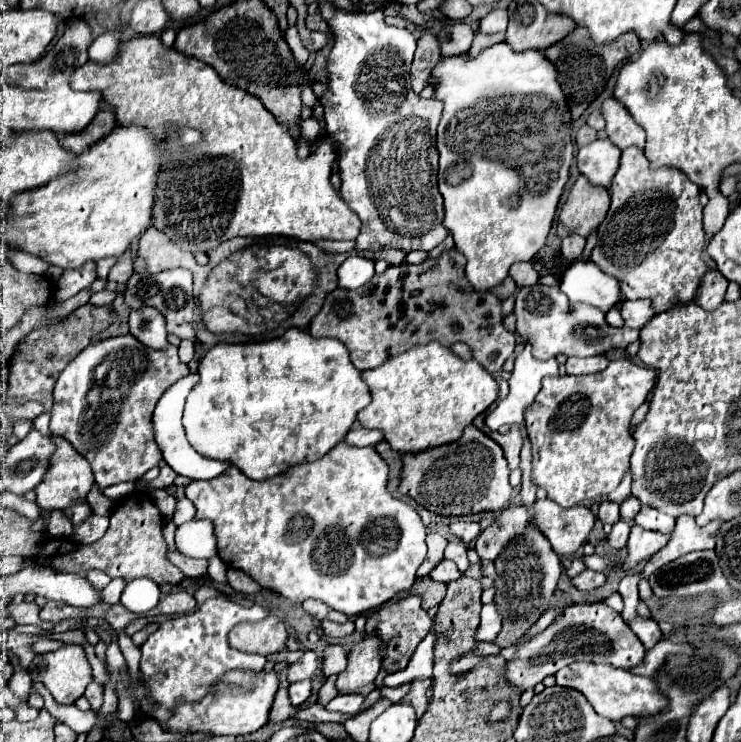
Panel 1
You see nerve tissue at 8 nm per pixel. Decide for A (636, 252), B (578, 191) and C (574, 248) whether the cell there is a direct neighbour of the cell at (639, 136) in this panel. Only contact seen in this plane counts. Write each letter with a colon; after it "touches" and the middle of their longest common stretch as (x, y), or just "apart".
A: touches (632, 146)
B: apart
C: apart

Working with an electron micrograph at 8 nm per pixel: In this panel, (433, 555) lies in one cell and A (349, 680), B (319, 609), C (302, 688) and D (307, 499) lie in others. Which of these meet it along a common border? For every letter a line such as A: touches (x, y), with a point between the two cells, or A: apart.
A: apart
B: apart
C: apart
D: touches (425, 555)

